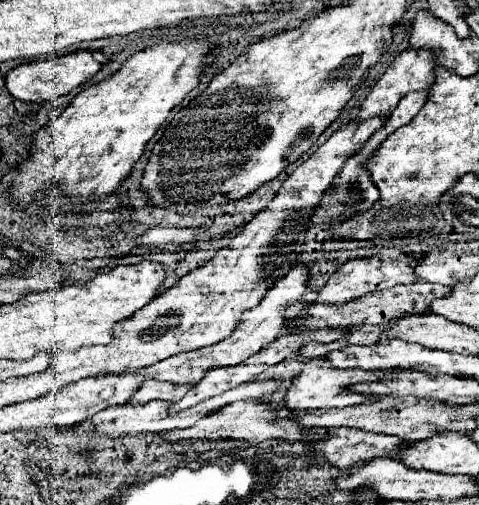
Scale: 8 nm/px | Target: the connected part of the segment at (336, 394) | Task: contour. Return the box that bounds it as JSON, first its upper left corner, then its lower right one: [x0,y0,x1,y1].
[281,363,381,413]

